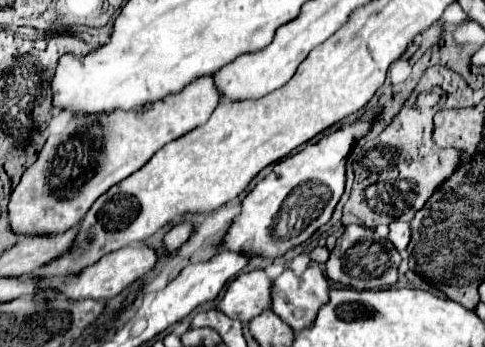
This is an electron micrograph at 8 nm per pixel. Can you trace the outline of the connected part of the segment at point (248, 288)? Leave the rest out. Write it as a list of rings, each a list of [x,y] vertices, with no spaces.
[[[264,271],[240,273],[230,281],[222,301],[216,305],[230,319],[248,323],[254,315],[270,307],[270,279]]]

